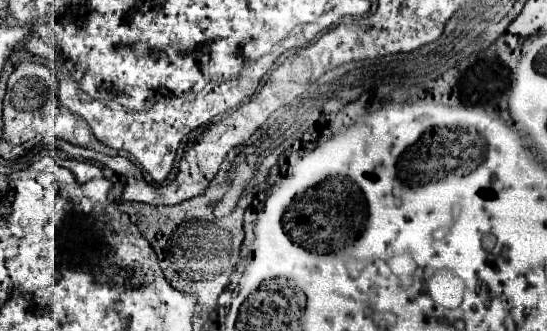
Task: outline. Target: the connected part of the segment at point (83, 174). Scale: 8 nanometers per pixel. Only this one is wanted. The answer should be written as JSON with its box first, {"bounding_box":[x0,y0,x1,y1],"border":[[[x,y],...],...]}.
{"bounding_box":[59,158,103,184],"border":[[[61,158],[59,164],[61,164],[63,168],[67,168],[67,170],[71,170],[73,176],[75,176],[75,180],[77,180],[79,184],[85,184],[85,182],[91,180],[91,178],[103,176],[99,166],[89,164],[89,162],[83,162],[83,160],[63,160],[63,158]]]}

